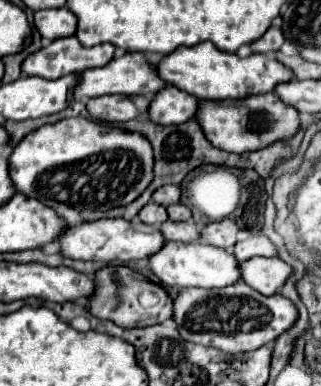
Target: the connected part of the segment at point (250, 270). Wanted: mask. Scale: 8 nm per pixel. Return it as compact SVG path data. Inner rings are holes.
M255 256L239 262L239 274L245 284L265 296L271 296L285 284L285 278L291 274L291 266L279 258Z

